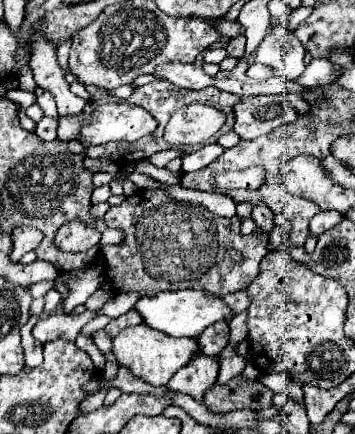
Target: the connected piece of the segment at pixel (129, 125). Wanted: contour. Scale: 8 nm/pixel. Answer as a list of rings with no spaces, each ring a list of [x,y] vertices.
[[[102,104],[96,106],[92,118],[80,130],[80,138],[76,138],[84,150],[92,144],[106,144],[112,138],[118,140],[140,140],[156,130],[156,120],[142,110],[140,106],[132,104]]]

